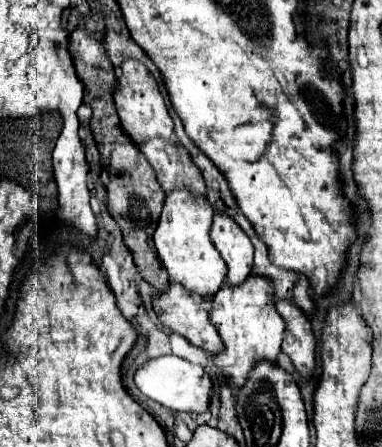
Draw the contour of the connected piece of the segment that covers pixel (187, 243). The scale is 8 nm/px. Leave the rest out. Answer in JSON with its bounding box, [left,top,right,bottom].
[153,189,227,299]

